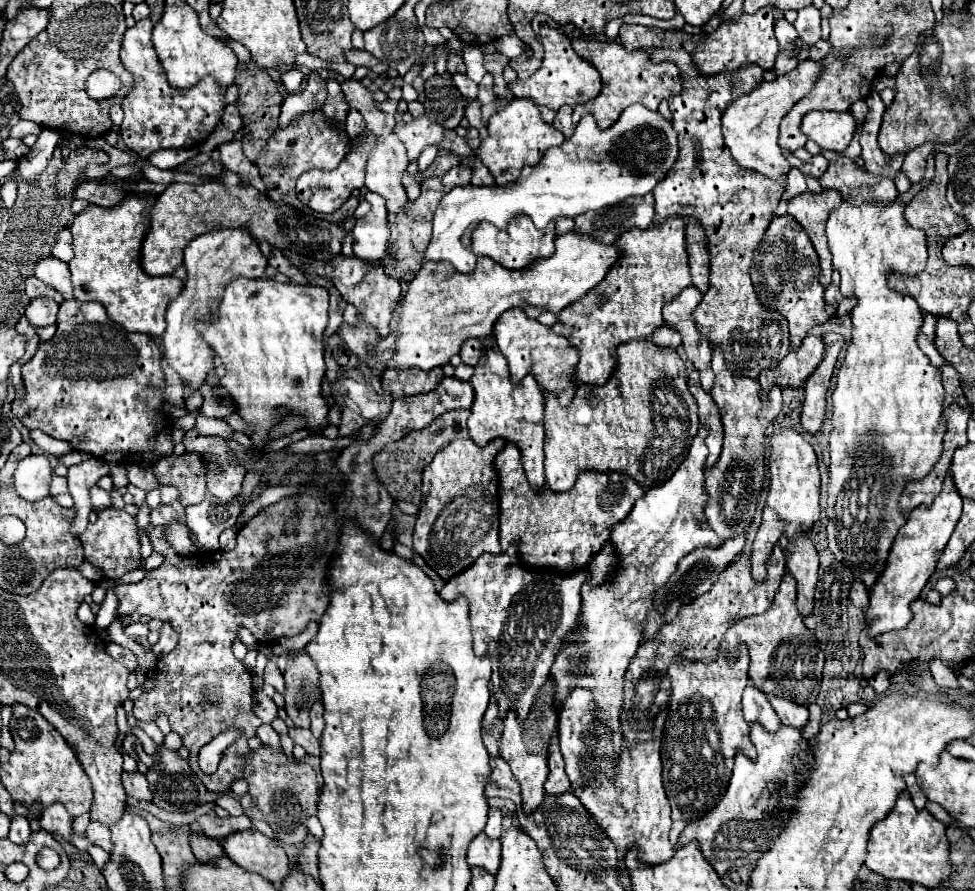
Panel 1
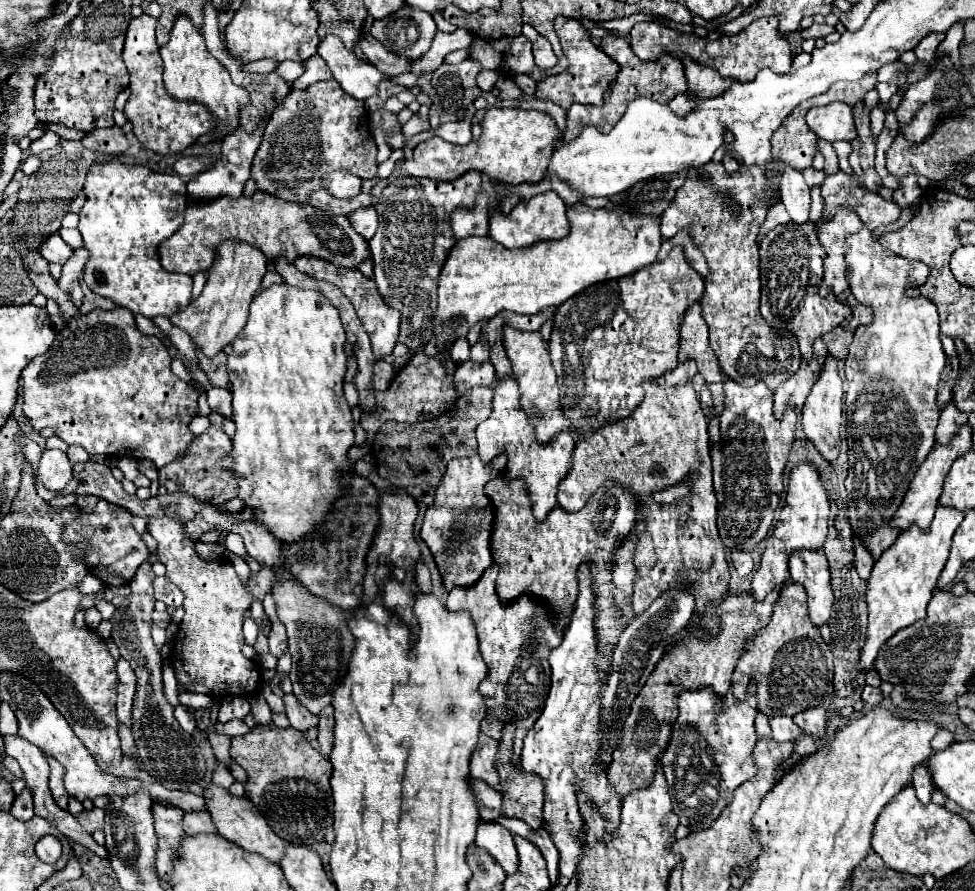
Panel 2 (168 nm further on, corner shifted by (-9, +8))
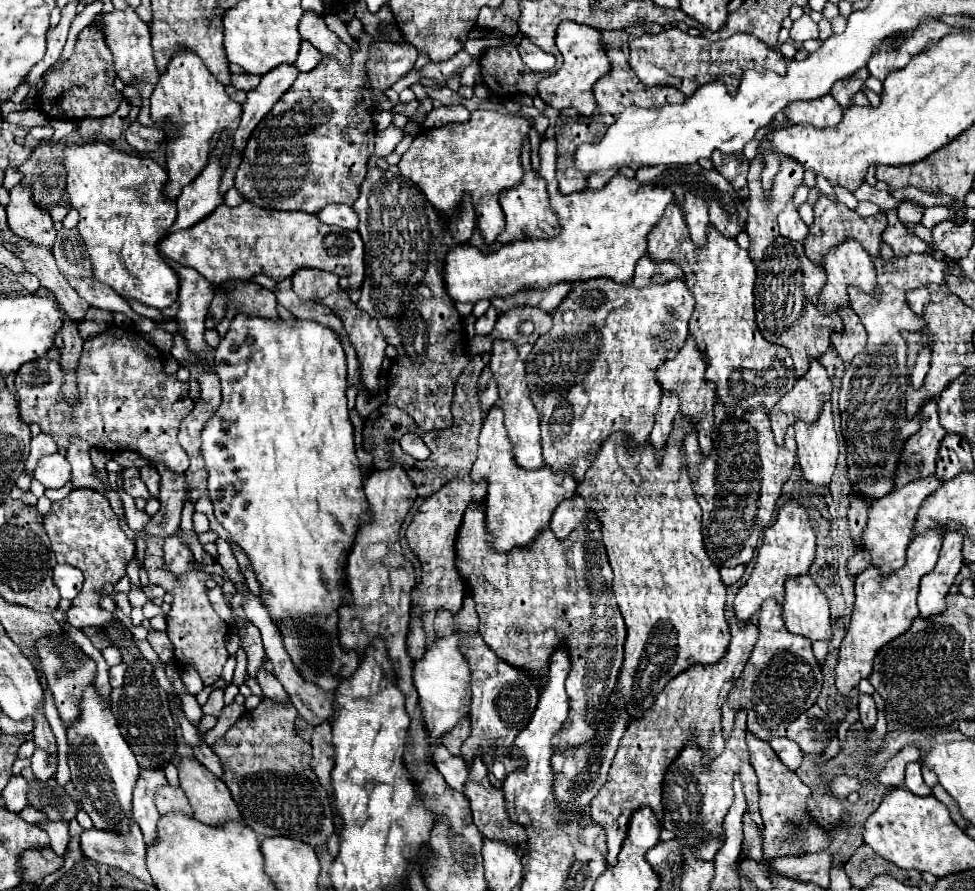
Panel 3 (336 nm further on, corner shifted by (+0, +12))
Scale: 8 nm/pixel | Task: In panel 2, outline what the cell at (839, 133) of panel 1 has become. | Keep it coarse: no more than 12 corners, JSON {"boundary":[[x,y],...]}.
{"boundary":[[852,106],[810,108],[806,124],[828,142],[856,138]]}

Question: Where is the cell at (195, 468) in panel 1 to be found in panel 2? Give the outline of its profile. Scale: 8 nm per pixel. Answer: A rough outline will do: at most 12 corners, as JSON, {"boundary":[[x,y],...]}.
{"boundary":[[208,428],[160,468],[168,492],[220,504],[238,496],[222,470],[230,438]]}

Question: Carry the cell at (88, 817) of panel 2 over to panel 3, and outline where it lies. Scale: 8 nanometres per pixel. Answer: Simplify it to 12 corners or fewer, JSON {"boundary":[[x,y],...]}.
{"boundary":[[33,770],[21,776],[29,788],[29,806],[49,820],[73,820],[79,804],[57,780],[37,782]]}

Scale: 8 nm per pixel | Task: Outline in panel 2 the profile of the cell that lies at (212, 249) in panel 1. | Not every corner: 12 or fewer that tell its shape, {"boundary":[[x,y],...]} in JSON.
{"boundary":[[216,250],[202,294],[170,322],[214,358],[244,328],[268,258]]}

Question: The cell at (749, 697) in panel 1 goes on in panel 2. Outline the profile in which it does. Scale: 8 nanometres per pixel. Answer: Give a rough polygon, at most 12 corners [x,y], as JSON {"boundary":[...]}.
{"boundary":[[770,716],[774,740],[796,740],[798,726],[790,716]]}

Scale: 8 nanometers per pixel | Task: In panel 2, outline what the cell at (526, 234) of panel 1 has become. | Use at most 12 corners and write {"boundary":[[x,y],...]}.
{"boundary":[[552,190],[490,214],[490,238],[508,250],[568,234]]}

